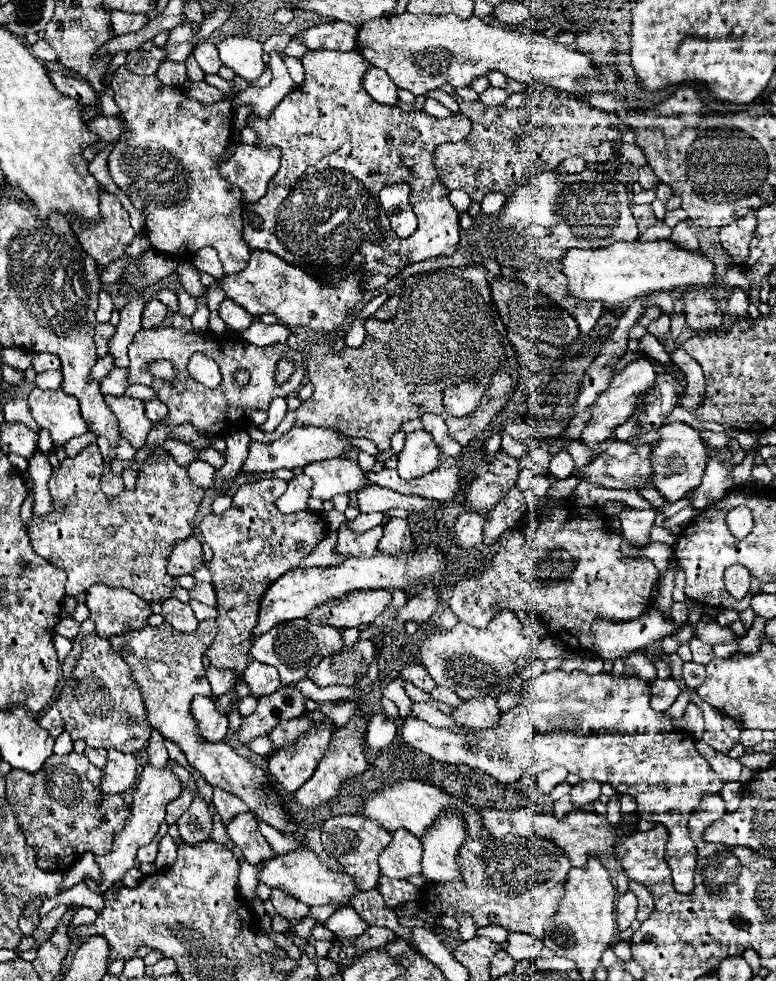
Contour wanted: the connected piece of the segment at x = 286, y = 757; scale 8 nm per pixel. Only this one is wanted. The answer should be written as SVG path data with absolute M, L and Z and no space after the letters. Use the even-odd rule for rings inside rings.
M315 724L311 732L303 734L293 746L281 752L273 752L267 768L281 790L293 794L313 776L315 764L329 744L331 730L333 726Z

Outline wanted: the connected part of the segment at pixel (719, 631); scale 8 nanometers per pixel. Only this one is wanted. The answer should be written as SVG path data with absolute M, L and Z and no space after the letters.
M699 620L697 622L697 636L707 642L707 644L717 644L717 642L727 642L731 638L735 638L735 634L731 632L731 628L721 628L715 620L711 622L703 622Z

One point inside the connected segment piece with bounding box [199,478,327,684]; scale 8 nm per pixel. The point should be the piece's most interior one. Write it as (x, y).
(253, 544)

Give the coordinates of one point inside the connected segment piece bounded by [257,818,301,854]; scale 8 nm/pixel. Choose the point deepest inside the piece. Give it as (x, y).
(281, 844)

